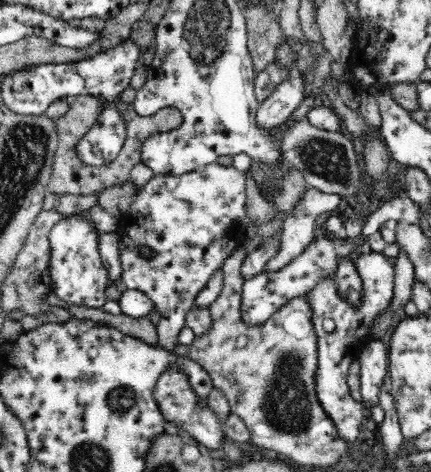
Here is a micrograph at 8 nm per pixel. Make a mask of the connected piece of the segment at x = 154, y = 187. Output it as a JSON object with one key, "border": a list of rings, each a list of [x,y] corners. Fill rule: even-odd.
{"border":[[[216,162],[202,166],[194,171],[183,173],[179,176],[165,176],[160,174],[154,174],[150,181],[147,181],[146,185],[138,191],[134,203],[130,205],[130,208],[124,212],[117,219],[118,231],[120,231],[119,241],[121,242],[120,262],[122,263],[122,276],[121,281],[124,282],[127,289],[138,290],[146,293],[148,297],[155,303],[155,308],[160,312],[160,323],[156,326],[159,336],[159,345],[161,348],[177,354],[173,351],[176,345],[180,345],[178,342],[178,333],[185,326],[186,314],[195,306],[194,299],[198,295],[198,292],[202,291],[202,288],[208,283],[210,277],[214,276],[219,270],[223,269],[225,262],[232,255],[232,251],[241,246],[243,228],[250,225],[251,219],[248,218],[245,211],[246,192],[245,192],[245,174],[234,168],[233,166],[221,166]],[[140,248],[149,248],[153,251],[152,259],[145,259],[140,254]]]}

